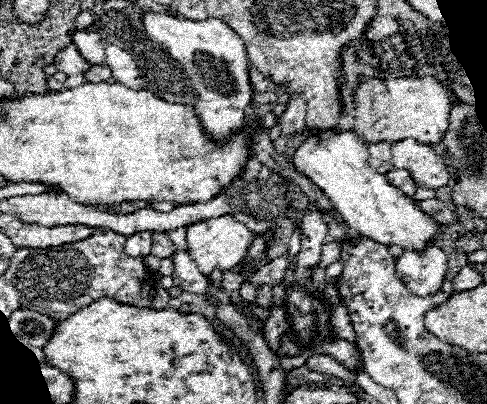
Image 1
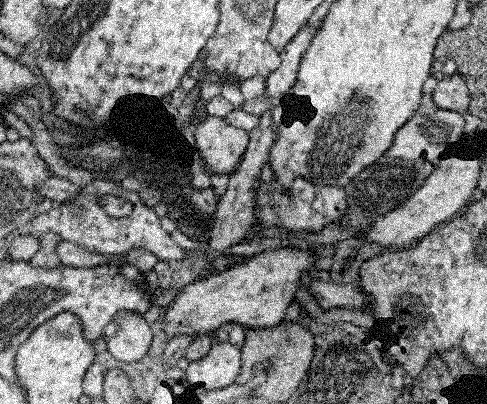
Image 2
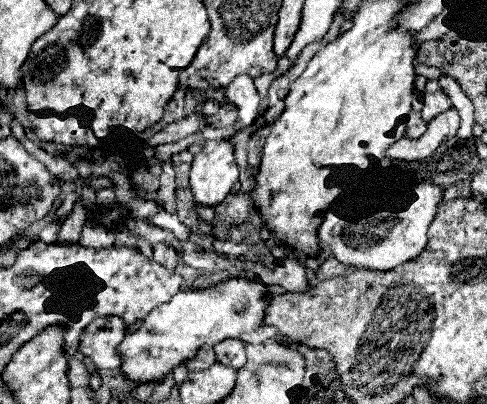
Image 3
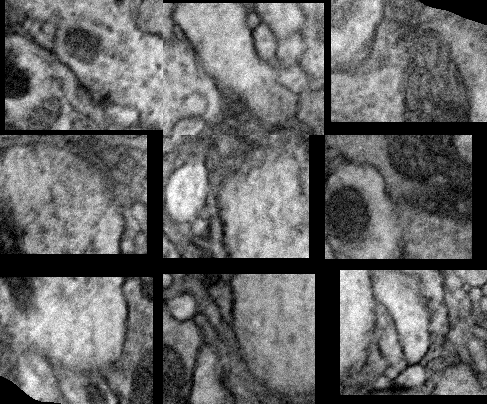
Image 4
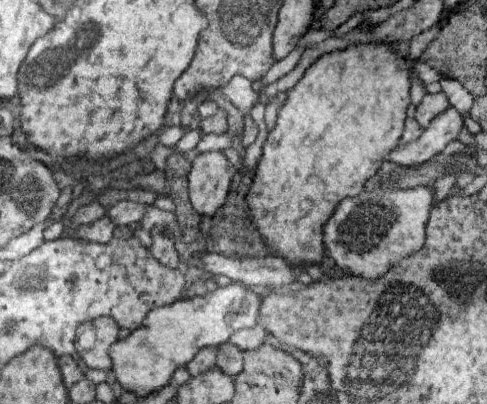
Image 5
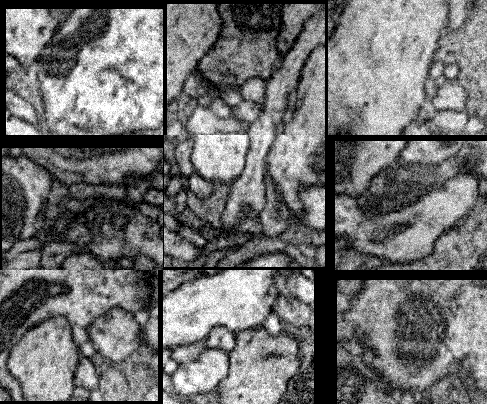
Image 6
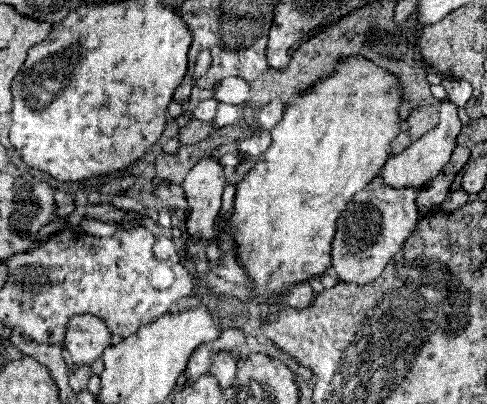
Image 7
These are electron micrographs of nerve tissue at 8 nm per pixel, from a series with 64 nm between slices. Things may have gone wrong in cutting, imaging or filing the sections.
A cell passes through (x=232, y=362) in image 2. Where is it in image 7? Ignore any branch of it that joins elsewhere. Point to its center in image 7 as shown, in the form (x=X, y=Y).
(x=202, y=402)

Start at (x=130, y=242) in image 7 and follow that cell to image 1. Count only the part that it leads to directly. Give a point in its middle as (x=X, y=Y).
(x=443, y=389)

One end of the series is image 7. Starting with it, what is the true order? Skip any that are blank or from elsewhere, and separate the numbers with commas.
7, 4, 5, 3, 1, 6, 2

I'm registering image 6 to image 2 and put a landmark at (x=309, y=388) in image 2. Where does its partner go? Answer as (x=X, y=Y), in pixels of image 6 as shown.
(x=298, y=387)

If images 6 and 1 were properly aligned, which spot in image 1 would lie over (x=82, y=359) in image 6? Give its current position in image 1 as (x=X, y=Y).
(x=452, y=282)

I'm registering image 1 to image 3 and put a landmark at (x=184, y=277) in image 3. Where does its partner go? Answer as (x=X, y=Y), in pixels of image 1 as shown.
(x=336, y=227)

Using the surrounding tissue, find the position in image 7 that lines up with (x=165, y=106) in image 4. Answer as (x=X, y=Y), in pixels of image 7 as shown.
(x=135, y=264)

